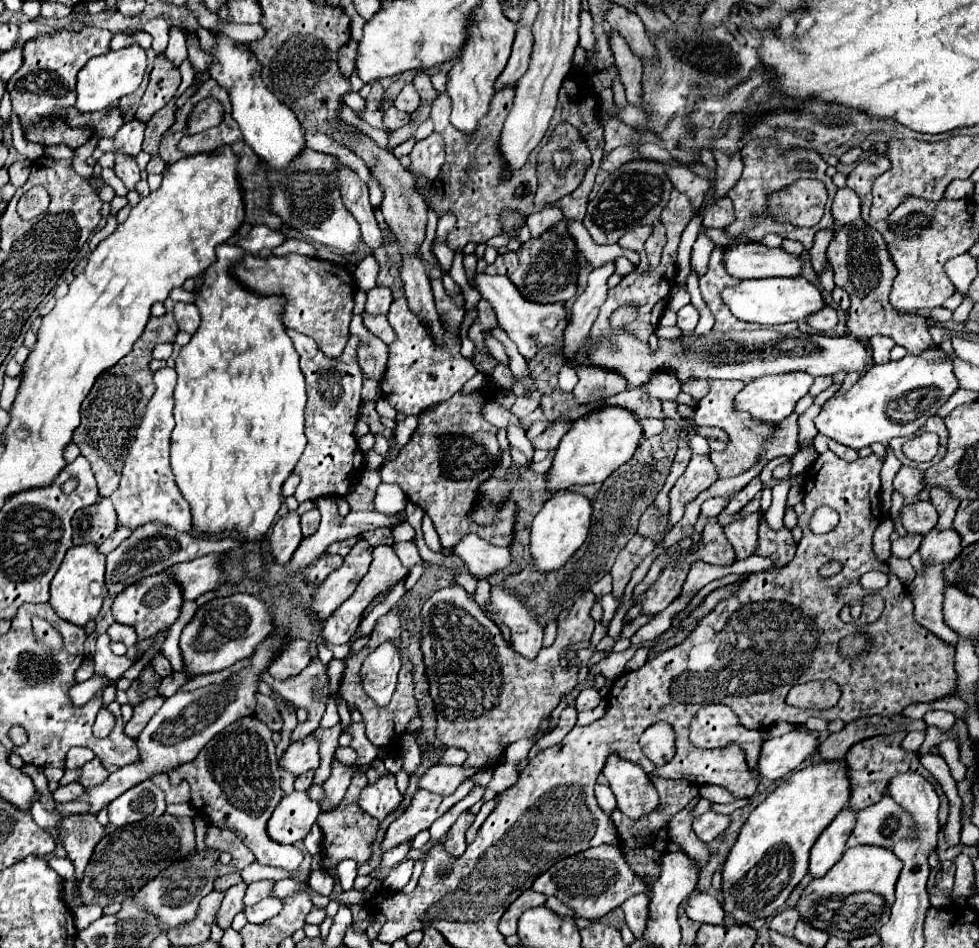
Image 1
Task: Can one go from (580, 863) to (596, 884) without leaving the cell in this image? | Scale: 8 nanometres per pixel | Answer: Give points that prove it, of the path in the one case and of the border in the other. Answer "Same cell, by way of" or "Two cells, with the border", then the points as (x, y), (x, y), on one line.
Same cell, by way of (585, 876)

